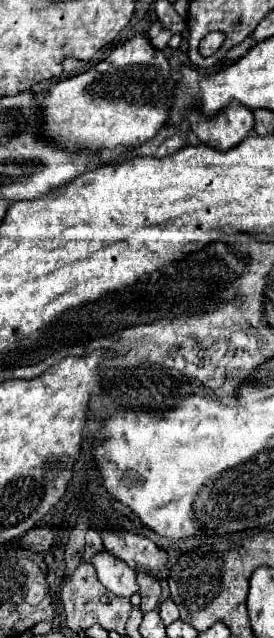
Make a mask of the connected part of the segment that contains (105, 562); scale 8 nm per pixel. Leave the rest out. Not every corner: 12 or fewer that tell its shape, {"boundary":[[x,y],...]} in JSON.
{"boundary":[[108,552],[92,558],[98,580],[116,596],[138,594],[136,572]]}

